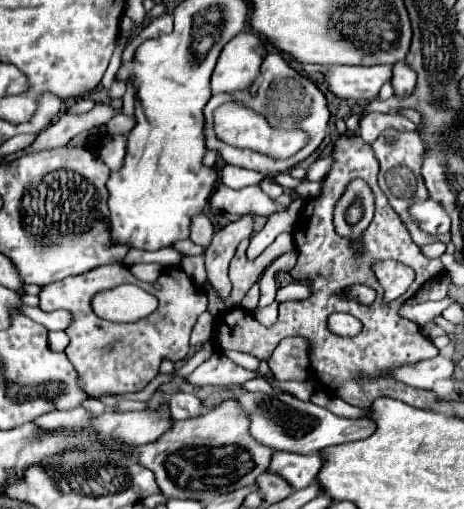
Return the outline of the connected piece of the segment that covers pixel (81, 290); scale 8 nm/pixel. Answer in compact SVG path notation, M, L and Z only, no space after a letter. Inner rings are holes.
M110 264L94 268L80 276L70 276L52 284L46 284L40 290L40 308L50 312L58 308L72 310L74 324L66 330L70 344L66 356L74 364L78 376L82 376L82 388L94 398L100 396L118 396L128 392L142 390L158 374L163 360L180 362L188 354L190 332L198 316L206 310L206 294L196 286L182 268L166 268L154 284L136 280L124 264ZM118 284L136 284L146 292L154 294L160 302L158 310L134 324L114 324L98 318L92 312L90 296L104 288L114 288Z

